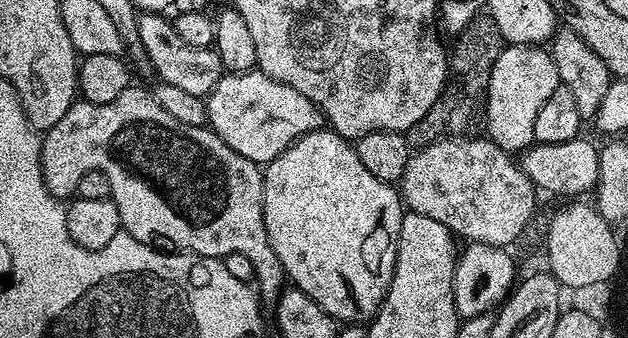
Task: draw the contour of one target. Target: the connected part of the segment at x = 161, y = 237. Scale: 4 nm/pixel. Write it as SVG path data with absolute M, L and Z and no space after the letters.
M131 85L128 89L124 89L124 93L120 93L120 97L116 97L116 101L108 101L104 105L75 101L68 109L68 113L64 113L64 117L60 117L60 121L56 121L56 125L52 125L52 129L44 132L41 141L42 180L46 182L46 187L58 200L69 200L77 192L78 182L80 177L84 177L84 173L99 171L104 173L104 177L108 177L110 198L113 199L116 209L120 209L122 231L127 235L136 237L136 241L140 241L149 247L157 247L167 253L190 252L195 255L211 257L225 257L232 253L244 253L244 257L248 257L248 261L252 261L256 276L256 291L263 300L277 300L287 286L288 280L284 265L280 265L280 257L276 257L276 249L272 249L272 245L268 241L268 233L264 229L264 213L262 212L263 168L259 164L248 161L248 157L240 157L240 153L233 151L215 131L210 130L209 126L197 127L196 125L184 125L181 121L176 121L176 117L171 117L165 109L160 109L160 105L149 90L145 91L144 88L138 87L138 85Z

